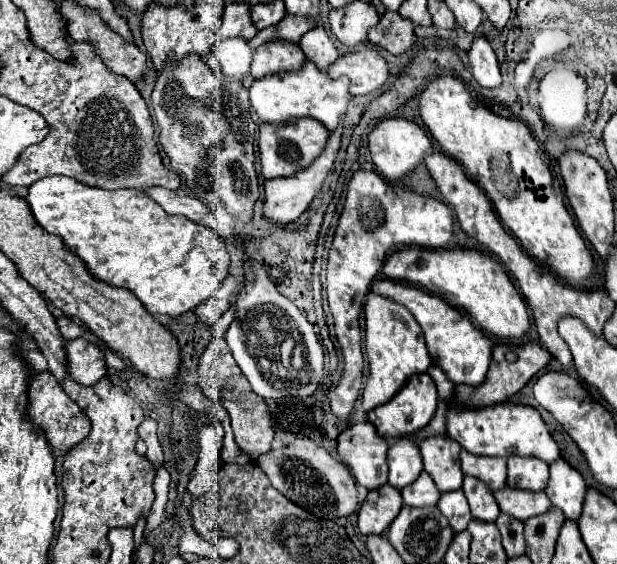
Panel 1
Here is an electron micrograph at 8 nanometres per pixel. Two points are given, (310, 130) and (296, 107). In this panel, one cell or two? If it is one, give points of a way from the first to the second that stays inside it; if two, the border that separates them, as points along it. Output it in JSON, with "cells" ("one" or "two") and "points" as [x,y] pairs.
{"cells":"two","points":[[263,124],[282,125],[290,123],[294,120],[302,119],[303,117],[312,117],[313,119],[320,121],[320,124],[323,124],[330,132]]}

